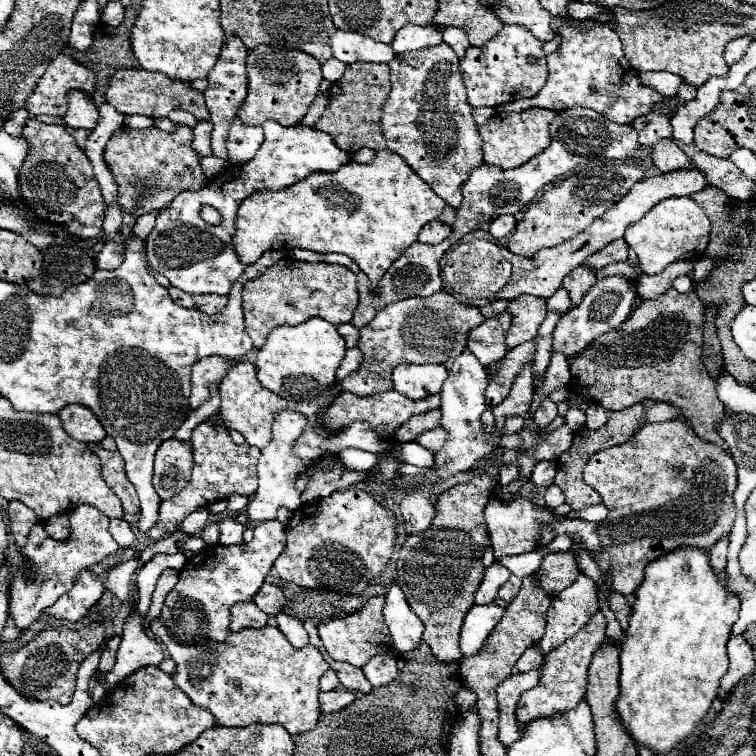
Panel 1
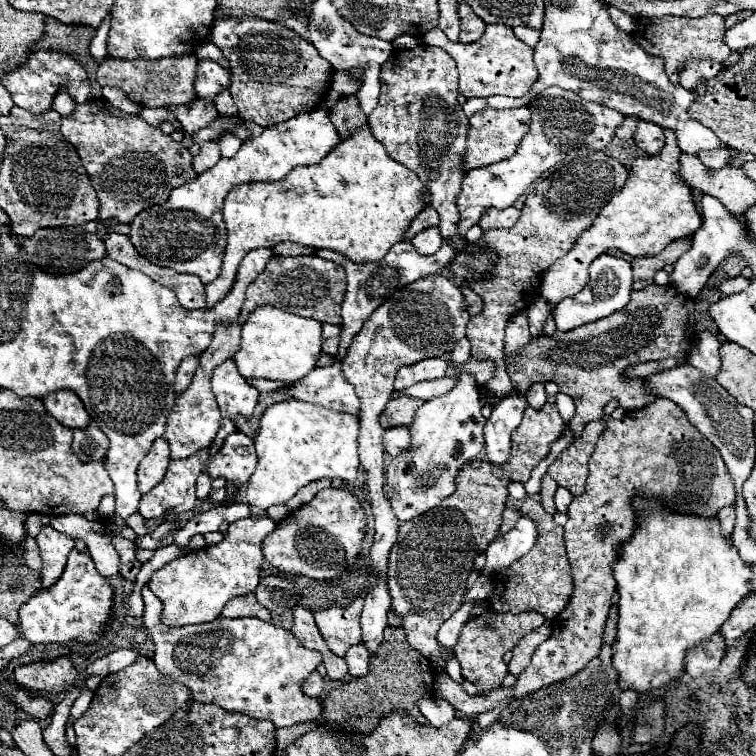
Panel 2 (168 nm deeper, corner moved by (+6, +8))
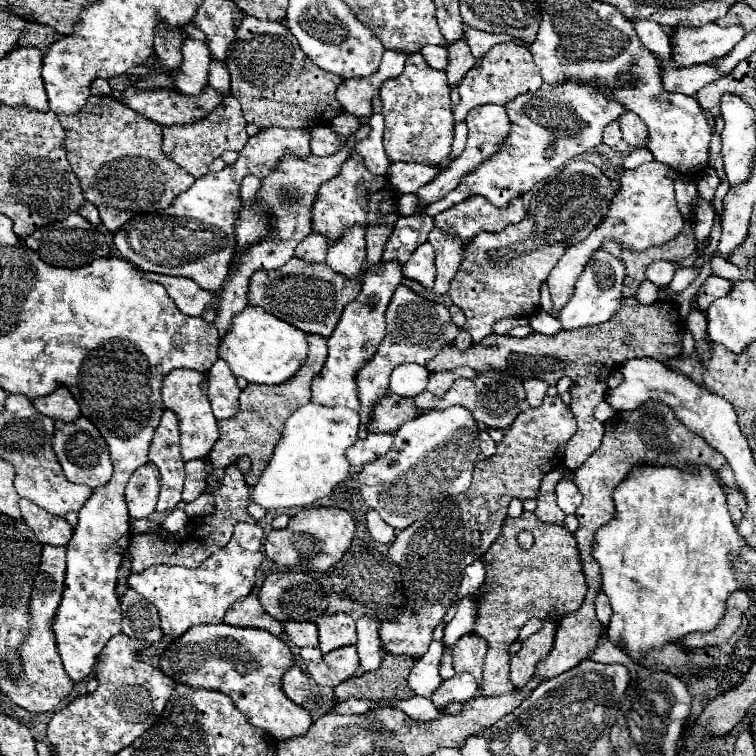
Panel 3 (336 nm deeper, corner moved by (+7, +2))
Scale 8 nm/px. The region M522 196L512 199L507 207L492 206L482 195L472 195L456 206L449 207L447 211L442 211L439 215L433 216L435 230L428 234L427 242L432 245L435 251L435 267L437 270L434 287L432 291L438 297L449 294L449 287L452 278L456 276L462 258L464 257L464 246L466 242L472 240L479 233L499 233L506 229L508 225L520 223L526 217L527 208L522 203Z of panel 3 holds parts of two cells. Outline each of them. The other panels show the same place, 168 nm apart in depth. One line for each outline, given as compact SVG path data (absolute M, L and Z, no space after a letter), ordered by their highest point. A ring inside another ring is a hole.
M472 195L456 206L449 207L447 211L442 211L439 215L433 216L435 230L443 231L444 235L451 239L460 239L465 244L472 240L479 233L499 233L506 229L508 225L520 223L526 217L527 208L522 203L522 196L512 199L507 207L492 206L482 195Z
M433 230L428 234L427 242L435 251L435 267L437 270L432 291L438 297L449 294L452 278L456 276L462 258L465 244L460 239L451 239L443 231Z

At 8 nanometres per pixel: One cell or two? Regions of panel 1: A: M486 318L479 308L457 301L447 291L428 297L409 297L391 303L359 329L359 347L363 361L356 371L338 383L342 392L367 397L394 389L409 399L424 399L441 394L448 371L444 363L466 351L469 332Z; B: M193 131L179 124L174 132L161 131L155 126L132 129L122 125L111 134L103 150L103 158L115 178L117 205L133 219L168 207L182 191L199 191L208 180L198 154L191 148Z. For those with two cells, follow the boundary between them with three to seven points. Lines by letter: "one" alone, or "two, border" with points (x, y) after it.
A: two, border (443, 364), (401, 363), (391, 374), (394, 388)
B: one

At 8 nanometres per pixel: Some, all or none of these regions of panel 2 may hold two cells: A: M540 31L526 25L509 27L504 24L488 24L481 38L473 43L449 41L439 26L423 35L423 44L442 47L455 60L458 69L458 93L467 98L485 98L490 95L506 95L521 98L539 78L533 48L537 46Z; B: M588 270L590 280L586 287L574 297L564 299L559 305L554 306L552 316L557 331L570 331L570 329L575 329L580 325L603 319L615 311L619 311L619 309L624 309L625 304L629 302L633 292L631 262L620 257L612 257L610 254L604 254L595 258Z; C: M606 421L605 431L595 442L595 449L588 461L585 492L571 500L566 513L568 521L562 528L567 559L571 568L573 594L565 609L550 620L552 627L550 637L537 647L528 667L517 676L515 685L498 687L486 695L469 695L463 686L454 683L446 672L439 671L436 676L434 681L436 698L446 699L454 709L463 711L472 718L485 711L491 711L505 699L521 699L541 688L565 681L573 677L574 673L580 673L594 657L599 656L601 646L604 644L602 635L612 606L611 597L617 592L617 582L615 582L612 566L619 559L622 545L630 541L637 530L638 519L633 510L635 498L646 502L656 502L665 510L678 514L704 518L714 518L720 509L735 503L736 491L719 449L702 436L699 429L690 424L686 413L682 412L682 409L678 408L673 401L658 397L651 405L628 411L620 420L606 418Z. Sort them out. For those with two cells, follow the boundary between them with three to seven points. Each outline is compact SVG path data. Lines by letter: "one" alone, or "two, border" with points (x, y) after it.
A: two, border (514, 28), (514, 34), (532, 48)
B: one
C: one

